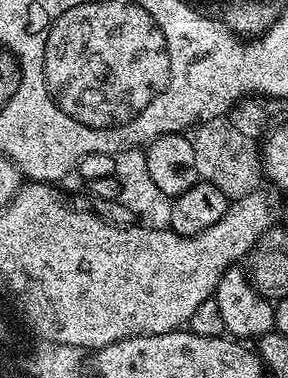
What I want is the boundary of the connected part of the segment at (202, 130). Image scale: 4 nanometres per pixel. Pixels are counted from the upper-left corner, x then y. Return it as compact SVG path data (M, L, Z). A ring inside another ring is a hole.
M213 120L195 127L191 135L194 164L198 164L200 178L222 188L229 200L246 196L258 189L262 182L262 154L257 143L231 126L227 120Z

